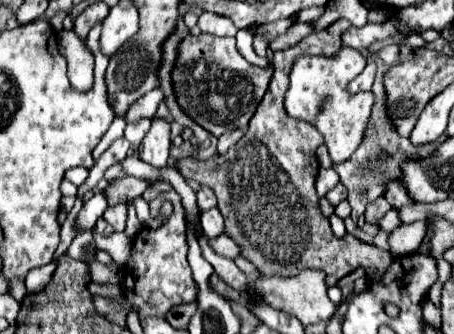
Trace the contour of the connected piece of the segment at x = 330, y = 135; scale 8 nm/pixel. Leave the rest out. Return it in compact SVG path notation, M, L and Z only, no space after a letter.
M340 48L338 54L326 56L300 56L290 72L290 88L284 98L284 108L290 118L304 120L318 128L334 164L348 160L364 138L370 110L374 106L372 92L348 94L346 84L356 78L366 66L364 56L354 48Z

